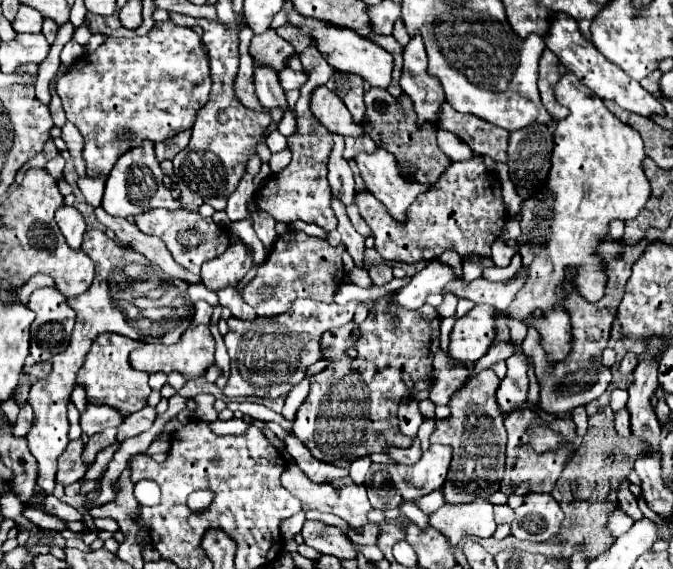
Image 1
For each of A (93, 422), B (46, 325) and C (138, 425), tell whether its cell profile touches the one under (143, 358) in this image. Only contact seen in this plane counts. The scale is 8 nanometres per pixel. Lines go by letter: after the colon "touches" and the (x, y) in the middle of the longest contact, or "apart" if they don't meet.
A: apart
B: apart
C: apart

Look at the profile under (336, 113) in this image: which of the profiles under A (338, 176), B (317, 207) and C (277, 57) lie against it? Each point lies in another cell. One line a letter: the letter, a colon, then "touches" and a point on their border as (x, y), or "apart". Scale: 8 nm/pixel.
A: touches (338, 134)
B: touches (313, 113)
C: apart

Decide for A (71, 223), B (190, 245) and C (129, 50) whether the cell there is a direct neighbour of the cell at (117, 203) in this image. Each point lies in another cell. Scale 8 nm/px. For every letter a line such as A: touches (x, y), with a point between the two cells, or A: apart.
A: apart
B: touches (167, 209)
C: touches (129, 150)

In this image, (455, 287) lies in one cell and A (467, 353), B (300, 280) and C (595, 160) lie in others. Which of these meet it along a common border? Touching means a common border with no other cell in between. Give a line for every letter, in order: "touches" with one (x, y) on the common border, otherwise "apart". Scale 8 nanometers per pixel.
A: touches (490, 305)
B: apart
C: touches (514, 296)

